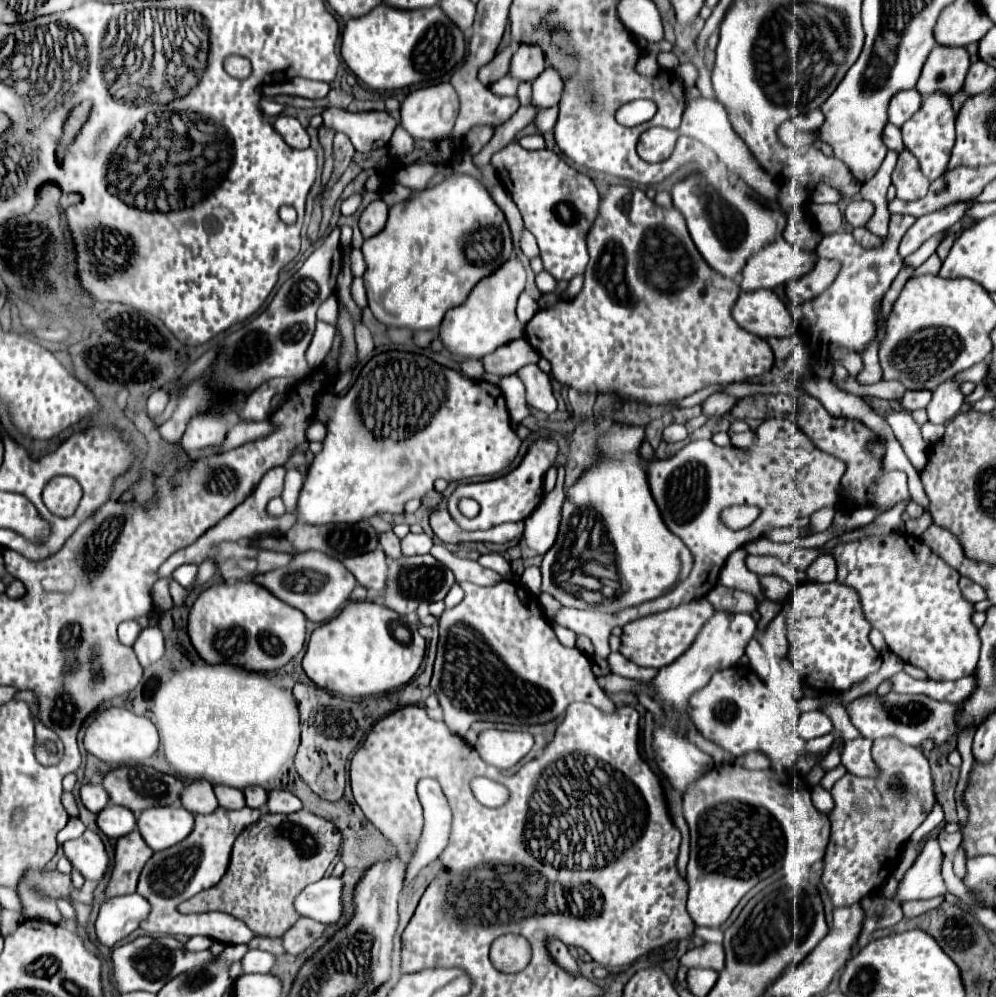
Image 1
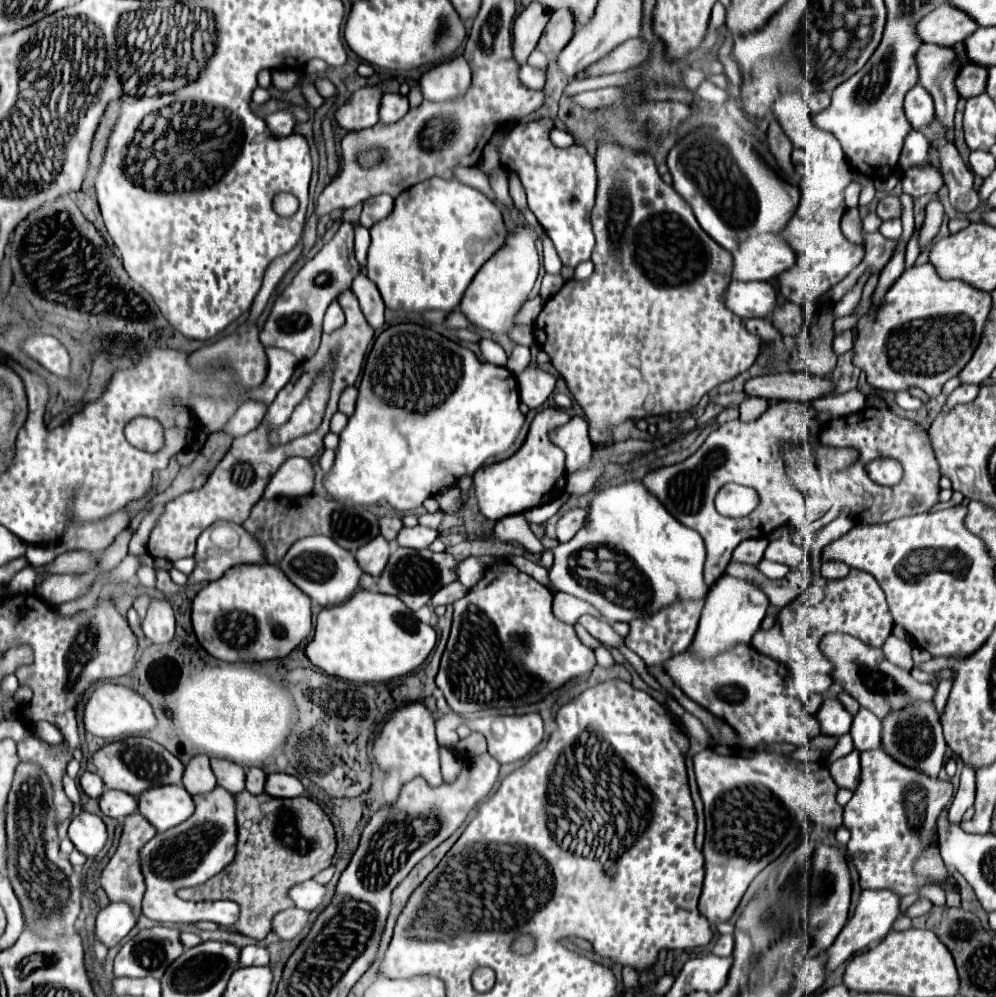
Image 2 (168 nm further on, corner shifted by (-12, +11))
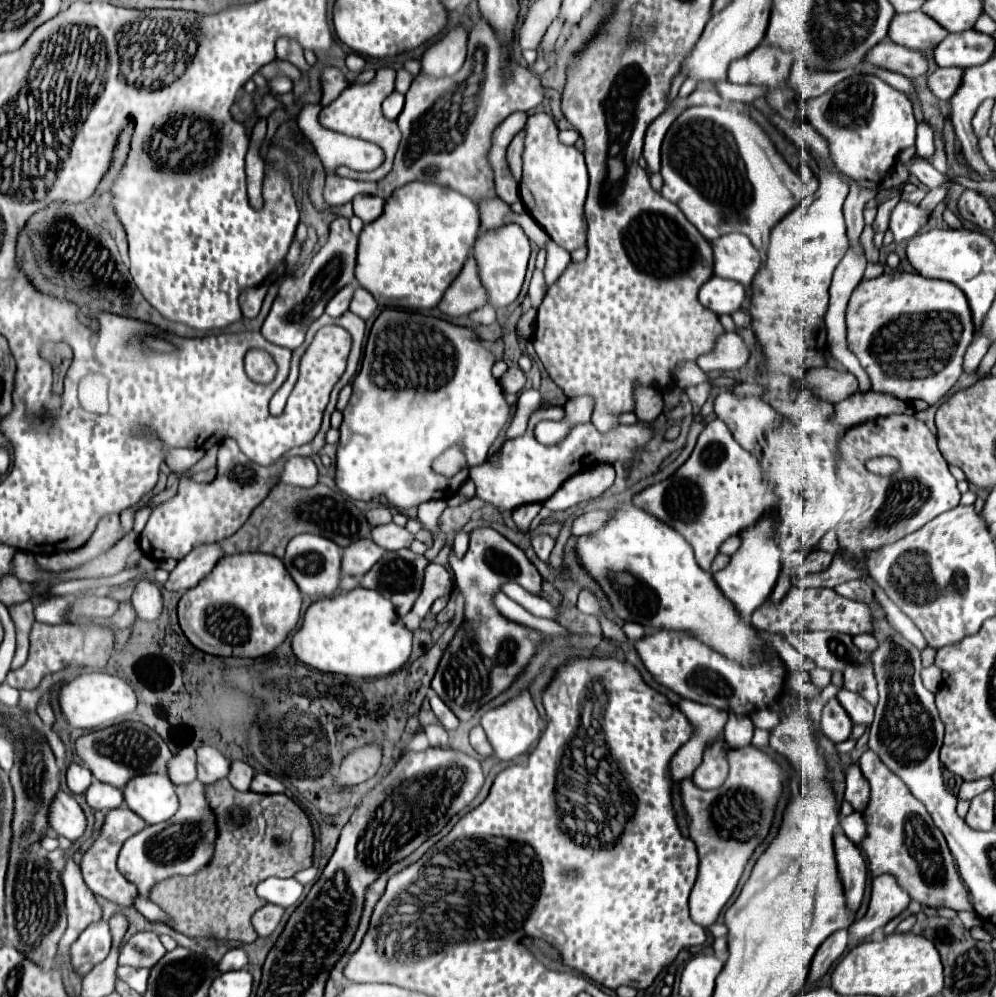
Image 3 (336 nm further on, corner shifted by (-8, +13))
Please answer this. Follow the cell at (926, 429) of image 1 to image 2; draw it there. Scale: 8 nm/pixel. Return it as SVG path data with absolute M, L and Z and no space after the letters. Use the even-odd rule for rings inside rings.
M960 385L958 389L954 389L948 397L948 403L944 405L944 411L950 411L952 407L956 407L958 403L968 403L978 395L980 385Z

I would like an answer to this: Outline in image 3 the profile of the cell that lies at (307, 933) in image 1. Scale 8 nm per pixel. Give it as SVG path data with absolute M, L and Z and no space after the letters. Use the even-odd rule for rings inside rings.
M266 905L264 909L258 909L256 915L252 917L258 937L268 937L268 935L272 935L274 929L278 927L282 915L284 915L284 909L278 907L278 905Z

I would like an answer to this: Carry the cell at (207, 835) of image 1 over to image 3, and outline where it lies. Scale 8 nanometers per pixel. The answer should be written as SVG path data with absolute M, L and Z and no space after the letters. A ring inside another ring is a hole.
M194 781L192 785L178 785L176 793L180 799L176 815L160 825L148 825L140 833L136 833L136 837L130 837L118 857L120 873L136 885L142 897L150 897L152 887L164 879L198 873L200 869L204 869L204 865L208 865L208 861L212 861L214 855L218 825L216 813L206 799L204 783Z

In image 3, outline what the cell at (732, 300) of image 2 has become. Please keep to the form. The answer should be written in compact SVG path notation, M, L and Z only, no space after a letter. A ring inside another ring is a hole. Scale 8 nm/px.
M714 275L702 285L698 299L704 307L712 309L716 315L724 313L732 315L746 303L746 287L732 279L722 279Z

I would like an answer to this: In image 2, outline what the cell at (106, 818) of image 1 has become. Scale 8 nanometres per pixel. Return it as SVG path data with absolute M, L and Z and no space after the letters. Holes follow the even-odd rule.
M106 789L100 795L100 809L108 817L122 819L122 817L126 817L126 815L130 815L130 813L134 813L138 809L138 801L136 801L136 797L132 797L128 793Z

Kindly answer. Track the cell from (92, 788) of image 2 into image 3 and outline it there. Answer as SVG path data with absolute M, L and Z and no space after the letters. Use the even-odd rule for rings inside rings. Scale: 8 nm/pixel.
M72 763L68 767L66 781L68 781L68 787L70 787L72 793L84 793L90 787L90 783L92 783L92 773L86 767Z

